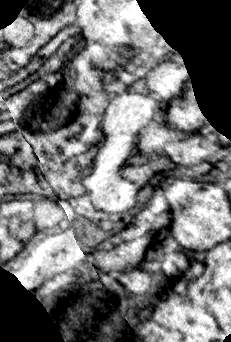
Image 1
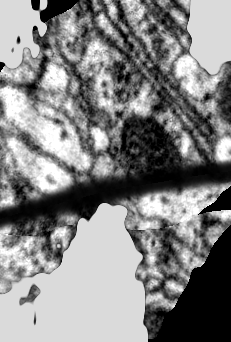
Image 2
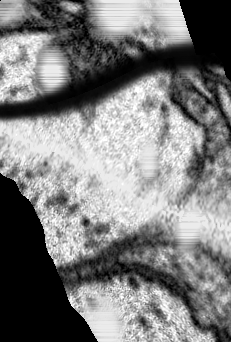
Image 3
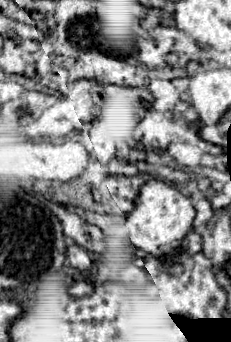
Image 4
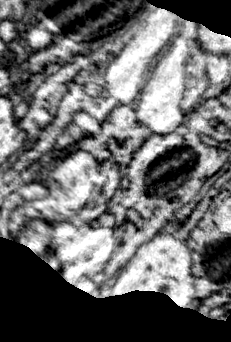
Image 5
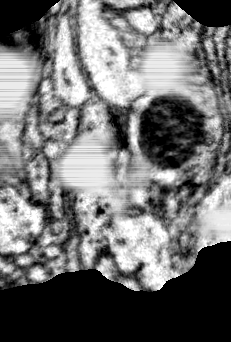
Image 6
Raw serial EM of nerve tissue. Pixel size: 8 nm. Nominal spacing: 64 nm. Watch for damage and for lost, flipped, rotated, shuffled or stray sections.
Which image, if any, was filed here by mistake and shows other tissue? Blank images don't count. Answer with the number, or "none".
3

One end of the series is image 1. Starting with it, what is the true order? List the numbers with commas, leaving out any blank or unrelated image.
1, 4, 5, 6, 2

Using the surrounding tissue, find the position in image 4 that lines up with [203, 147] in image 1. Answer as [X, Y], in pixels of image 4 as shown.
[204, 159]

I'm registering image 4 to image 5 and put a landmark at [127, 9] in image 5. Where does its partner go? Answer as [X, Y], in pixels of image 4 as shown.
[7, 197]

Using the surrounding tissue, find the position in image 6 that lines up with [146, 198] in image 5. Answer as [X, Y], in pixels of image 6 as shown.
[173, 165]

